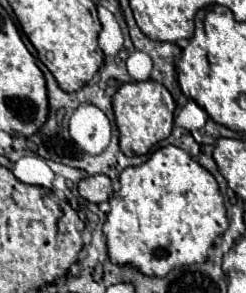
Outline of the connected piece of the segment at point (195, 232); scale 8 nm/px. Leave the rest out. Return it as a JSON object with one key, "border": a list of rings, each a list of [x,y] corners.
{"border":[[[175,145],[157,149],[139,167],[123,169],[119,181],[121,189],[109,199],[111,211],[103,223],[109,259],[115,265],[129,265],[147,277],[165,277],[169,271],[181,265],[205,263],[215,239],[221,237],[229,227],[224,200],[215,177],[197,161],[193,161],[187,151]]]}

